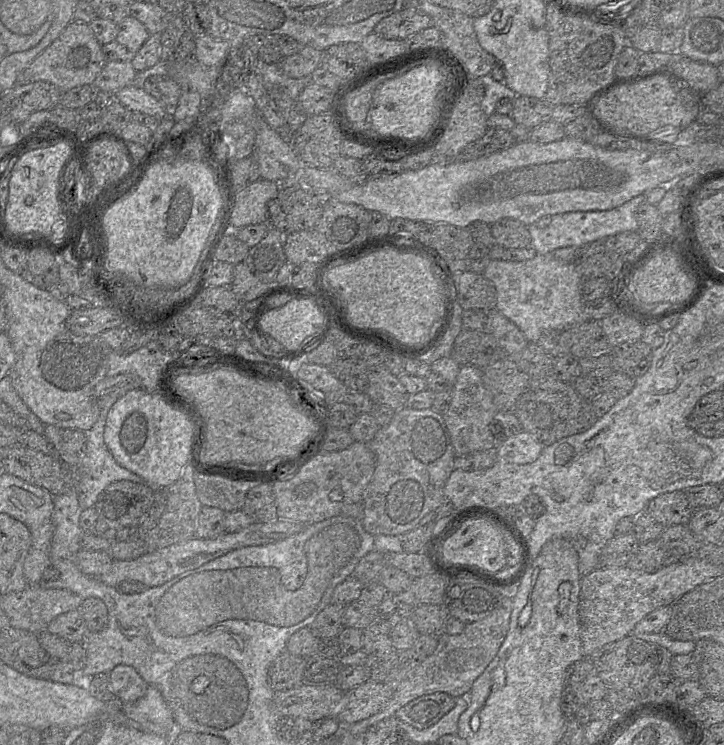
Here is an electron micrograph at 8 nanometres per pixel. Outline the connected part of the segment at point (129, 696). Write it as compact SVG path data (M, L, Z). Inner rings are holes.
M119 665L108 676L115 697L122 704L134 703L146 693L148 684L131 666Z

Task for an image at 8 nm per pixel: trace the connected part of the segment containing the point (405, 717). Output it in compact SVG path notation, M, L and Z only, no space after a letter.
M445 692L427 693L399 708L395 718L417 729L425 729L438 722L455 704L456 698Z

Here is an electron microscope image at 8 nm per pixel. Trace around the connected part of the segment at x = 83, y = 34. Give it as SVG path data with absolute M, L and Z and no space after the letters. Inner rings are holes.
M72 21L59 37L21 72L18 84L45 81L57 87L61 92L66 92L78 86L93 84L104 65L102 45L94 36L89 24Z

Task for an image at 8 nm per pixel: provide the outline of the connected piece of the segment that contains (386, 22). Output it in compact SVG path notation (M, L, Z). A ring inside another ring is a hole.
M405 6L402 10L383 18L376 25L374 33L387 39L405 40L431 25L431 18L428 15Z

